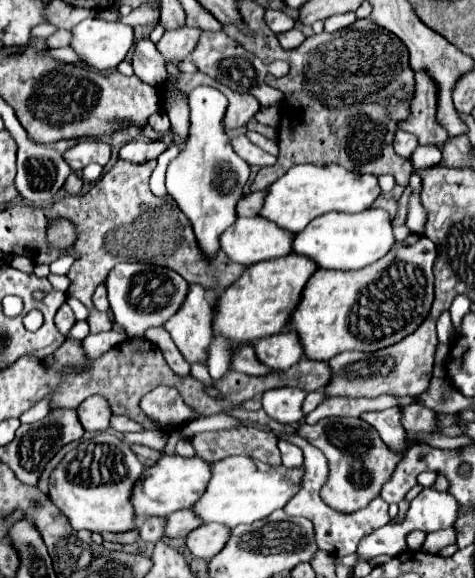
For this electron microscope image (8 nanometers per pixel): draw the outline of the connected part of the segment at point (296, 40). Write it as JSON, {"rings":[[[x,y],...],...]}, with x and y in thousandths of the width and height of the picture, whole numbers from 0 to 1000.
{"rings":[[[619,47],[615,54],[602,54],[602,57],[589,57],[589,61],[585,61],[585,71],[589,71],[594,85],[623,85],[640,67],[644,67],[644,64],[640,64],[636,54],[623,50],[623,47]]]}

